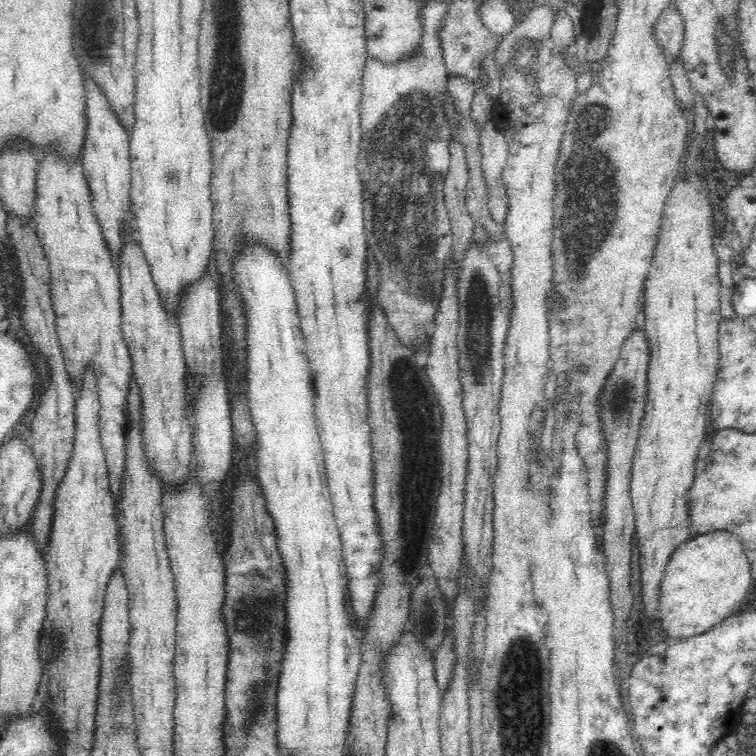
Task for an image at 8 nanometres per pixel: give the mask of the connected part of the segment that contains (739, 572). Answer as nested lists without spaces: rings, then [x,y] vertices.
[[[712,531],[689,538],[676,548],[666,565],[656,619],[669,642],[702,634],[743,609],[752,582],[750,561],[738,536]]]

